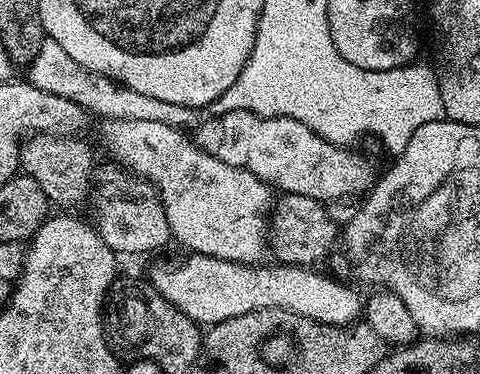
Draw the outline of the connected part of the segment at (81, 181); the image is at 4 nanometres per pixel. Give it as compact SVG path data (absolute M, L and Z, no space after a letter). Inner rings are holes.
M36 133L22 141L20 169L43 188L54 207L73 208L69 206L77 206L85 197L85 201L90 197L94 185L93 150L81 140L77 136L58 138L56 134Z

